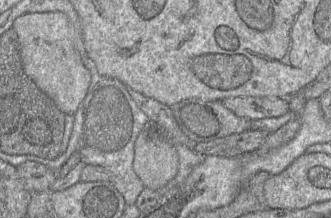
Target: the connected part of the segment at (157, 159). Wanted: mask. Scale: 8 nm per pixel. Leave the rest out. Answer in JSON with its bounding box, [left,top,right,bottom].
[134,123,178,190]

